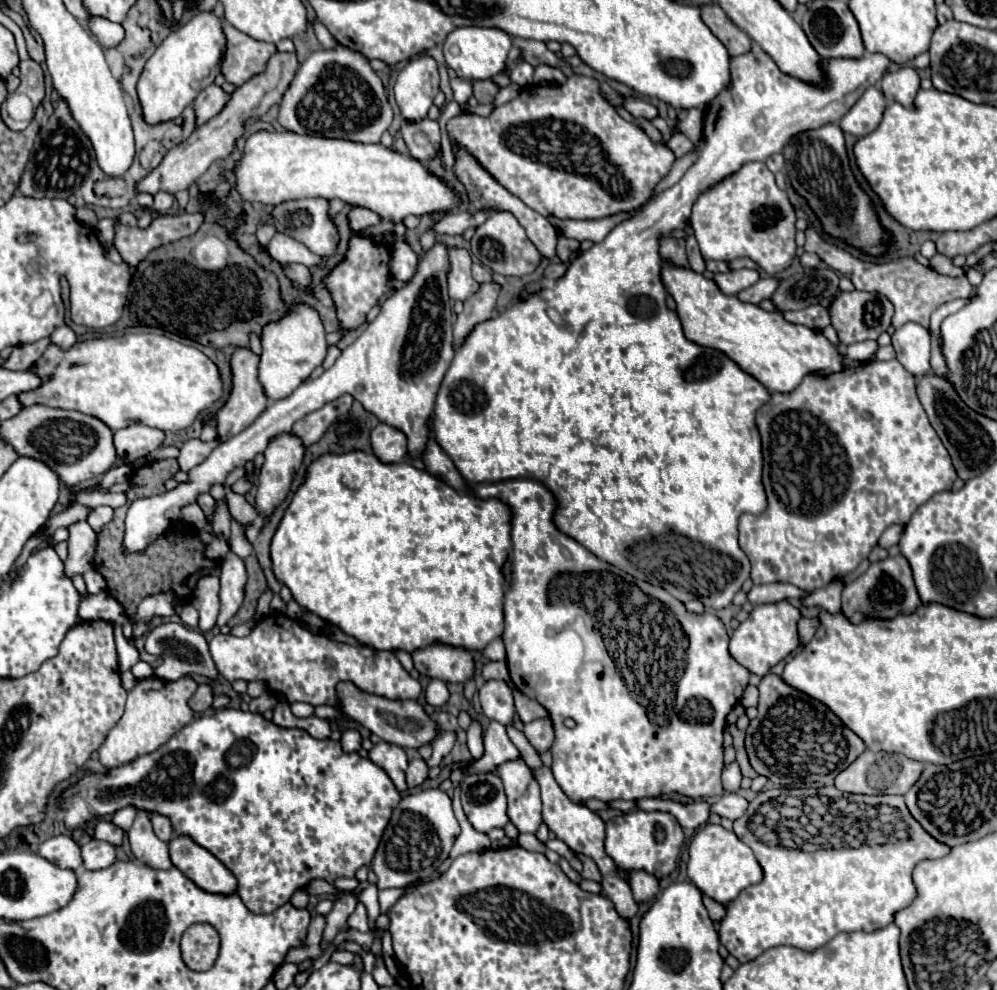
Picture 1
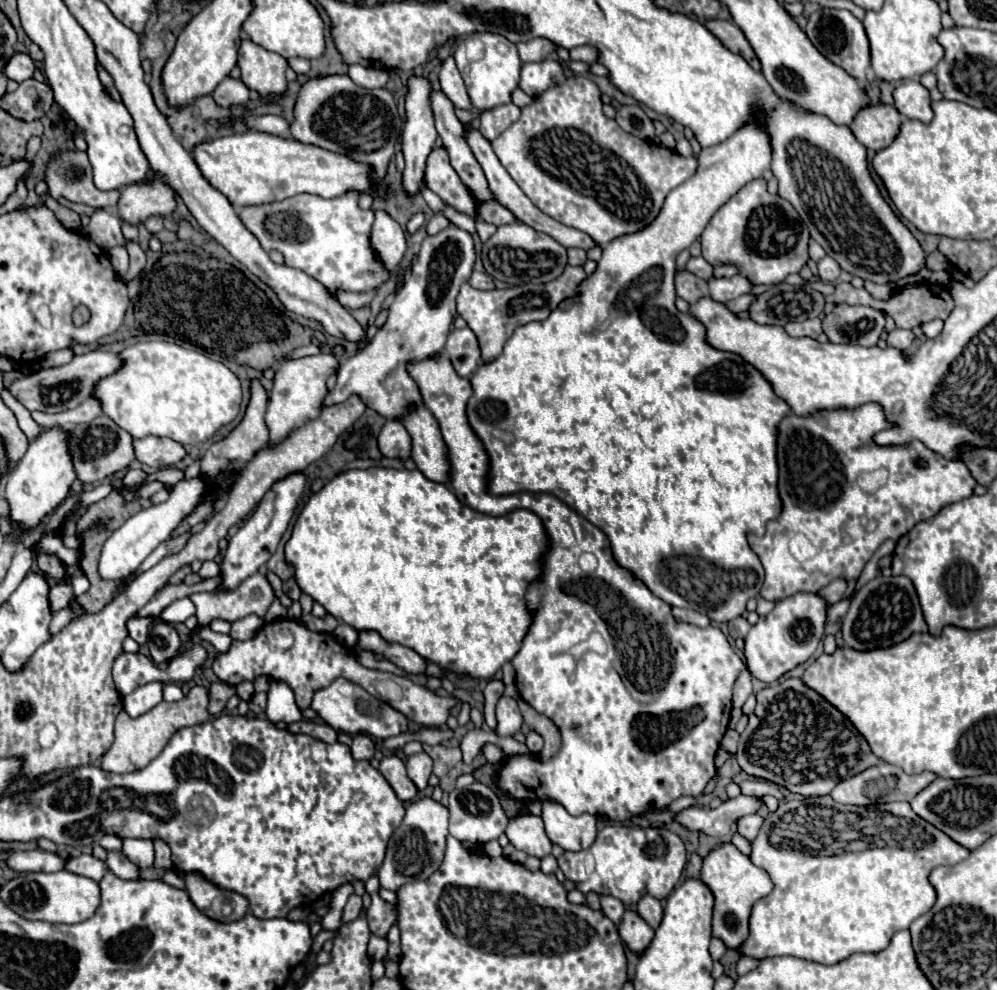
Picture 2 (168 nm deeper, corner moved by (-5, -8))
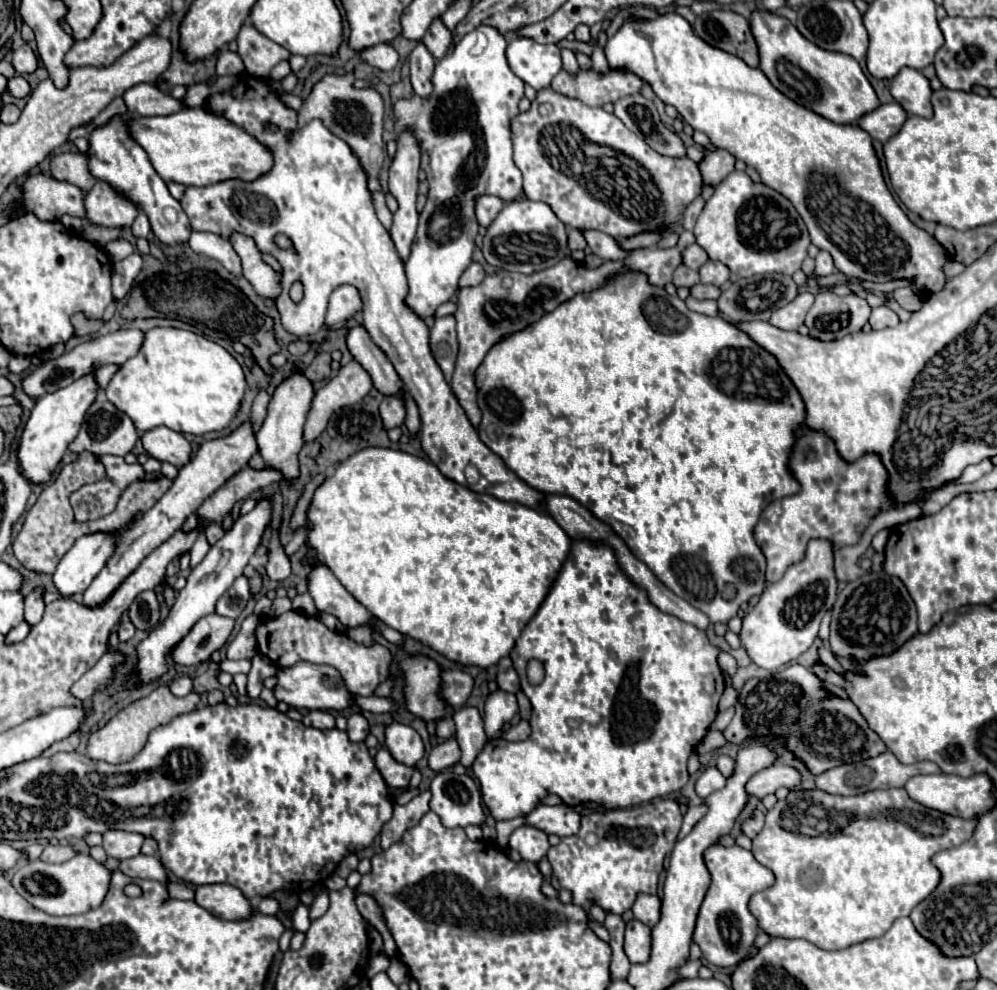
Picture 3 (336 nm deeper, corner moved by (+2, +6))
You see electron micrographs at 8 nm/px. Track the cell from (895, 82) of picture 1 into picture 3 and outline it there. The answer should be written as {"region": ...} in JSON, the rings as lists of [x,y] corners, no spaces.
{"region":[[[901,68],[891,80],[891,96],[903,106],[907,114],[917,114],[923,118],[933,116],[931,108],[931,86],[929,80],[915,68]]]}

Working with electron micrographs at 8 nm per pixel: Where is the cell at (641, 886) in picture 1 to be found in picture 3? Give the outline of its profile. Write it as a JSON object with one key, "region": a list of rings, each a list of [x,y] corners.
{"region":[[[637,894],[635,904],[633,904],[633,916],[647,924],[649,928],[655,926],[659,922],[659,908],[661,908],[661,900],[655,894]]]}

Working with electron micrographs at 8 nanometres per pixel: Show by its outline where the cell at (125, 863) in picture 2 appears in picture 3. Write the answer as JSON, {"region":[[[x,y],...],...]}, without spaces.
{"region":[[[139,854],[135,858],[127,858],[119,862],[119,870],[131,878],[143,878],[143,880],[157,880],[167,884],[167,874],[159,858]]]}

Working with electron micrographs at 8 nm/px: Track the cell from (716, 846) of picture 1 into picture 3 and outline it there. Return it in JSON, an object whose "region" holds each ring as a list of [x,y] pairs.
{"region":[[[713,844],[705,850],[703,858],[705,858],[705,864],[711,874],[711,886],[701,904],[693,938],[701,946],[705,958],[711,964],[721,966],[721,968],[737,966],[741,960],[747,958],[753,938],[759,932],[757,920],[753,918],[753,914],[747,908],[749,898],[755,892],[765,890],[767,886],[773,884],[773,872],[769,868],[765,868],[763,864],[759,864],[749,850],[745,850],[737,844],[729,846],[729,848],[721,846],[721,844]]]}

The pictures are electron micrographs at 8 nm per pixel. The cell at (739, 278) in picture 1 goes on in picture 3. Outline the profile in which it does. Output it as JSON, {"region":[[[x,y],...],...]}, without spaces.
{"region":[[[713,260],[703,264],[699,274],[701,274],[701,284],[715,284],[715,286],[723,286],[731,278],[731,270],[723,262],[713,262]]]}

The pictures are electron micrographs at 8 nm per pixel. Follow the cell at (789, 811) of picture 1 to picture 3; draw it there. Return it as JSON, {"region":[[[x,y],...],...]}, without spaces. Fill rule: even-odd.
{"region":[[[817,788],[791,790],[785,800],[777,800],[767,812],[765,828],[753,838],[751,852],[757,862],[775,874],[775,882],[767,890],[757,892],[749,908],[765,934],[773,938],[803,938],[823,950],[841,950],[869,938],[879,938],[891,928],[893,920],[909,916],[939,884],[941,874],[931,864],[931,856],[967,842],[975,824],[977,818],[963,820],[925,808],[913,802],[903,788],[871,790],[859,796],[833,796]],[[811,868],[817,868],[817,884],[807,886],[803,874]]]}

